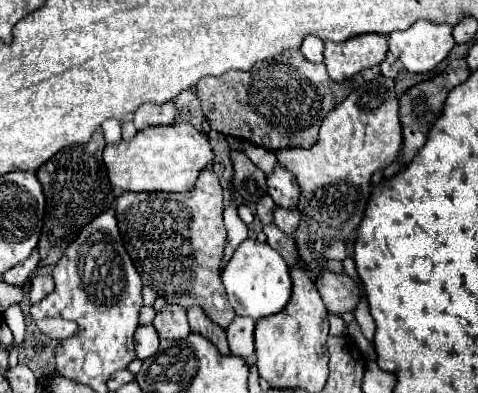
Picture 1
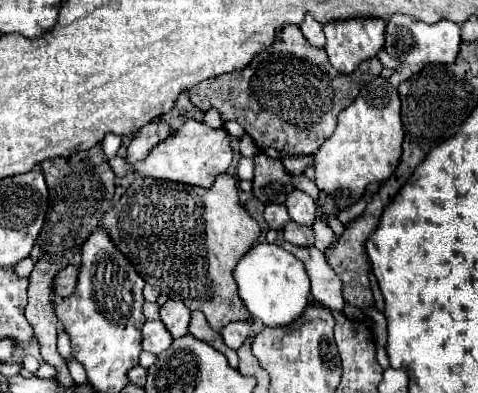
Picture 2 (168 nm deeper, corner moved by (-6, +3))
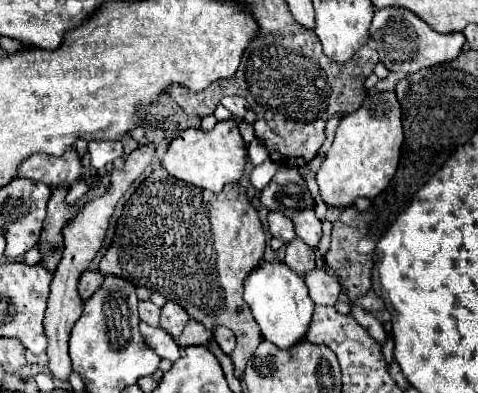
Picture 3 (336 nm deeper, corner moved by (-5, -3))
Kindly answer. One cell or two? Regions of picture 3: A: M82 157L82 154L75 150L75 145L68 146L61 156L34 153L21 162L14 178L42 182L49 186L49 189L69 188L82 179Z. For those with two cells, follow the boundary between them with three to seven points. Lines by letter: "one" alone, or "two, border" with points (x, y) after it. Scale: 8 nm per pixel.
A: one

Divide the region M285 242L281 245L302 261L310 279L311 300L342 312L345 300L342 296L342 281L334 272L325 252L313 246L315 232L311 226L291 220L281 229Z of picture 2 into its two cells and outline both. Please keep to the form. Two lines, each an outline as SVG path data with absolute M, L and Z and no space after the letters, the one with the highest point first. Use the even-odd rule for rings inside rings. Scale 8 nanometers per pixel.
M291 220L281 229L285 242L290 242L296 246L313 246L315 232L311 226L298 224Z
M284 242L281 246L302 261L310 279L311 300L318 304L342 312L345 300L342 296L342 281L334 272L325 256L325 252L316 246L296 246Z

